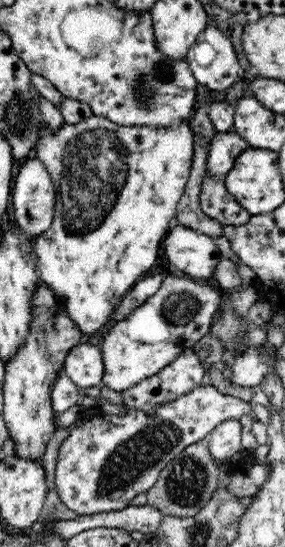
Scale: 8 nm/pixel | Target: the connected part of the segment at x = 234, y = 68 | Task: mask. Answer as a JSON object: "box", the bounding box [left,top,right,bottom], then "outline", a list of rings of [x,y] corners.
{"box":[186,25,243,91],"outline":[[[210,25],[190,46],[186,62],[196,81],[214,91],[226,90],[243,73],[231,40]]]}

